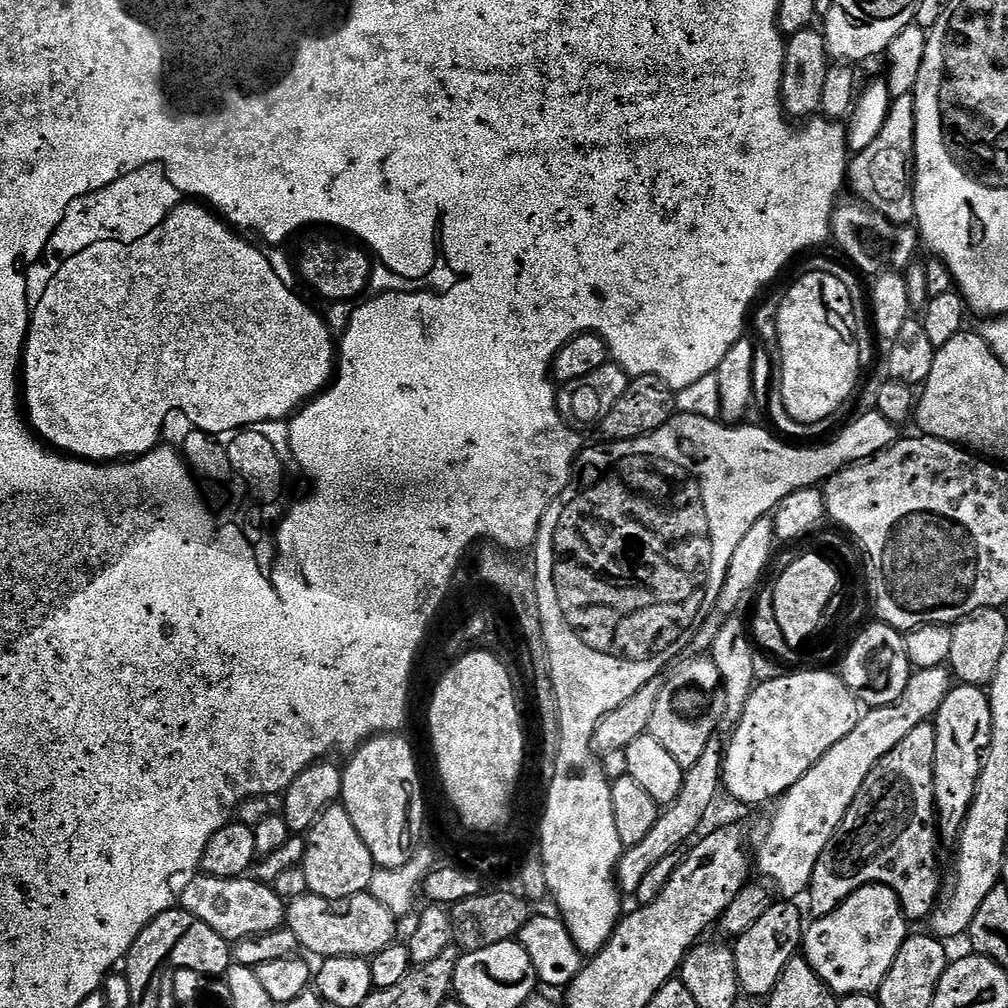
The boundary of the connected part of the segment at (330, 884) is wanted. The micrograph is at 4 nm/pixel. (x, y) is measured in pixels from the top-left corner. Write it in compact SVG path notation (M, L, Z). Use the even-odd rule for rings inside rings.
M331 804L308 829L304 840L302 871L308 892L313 896L337 900L367 892L374 871L372 855L358 838L358 832L354 830L343 804Z

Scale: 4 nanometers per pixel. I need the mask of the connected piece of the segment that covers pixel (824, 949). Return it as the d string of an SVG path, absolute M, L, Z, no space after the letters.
M866 884L852 892L837 908L815 917L804 932L803 959L816 977L837 997L852 996L855 992L875 993L880 981L898 950L910 935L906 919L896 893L882 884Z

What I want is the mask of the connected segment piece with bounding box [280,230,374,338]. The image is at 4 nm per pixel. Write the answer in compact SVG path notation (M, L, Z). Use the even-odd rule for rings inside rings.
M320 230L316 232L316 238L320 240L314 240L310 246L308 246L308 254L304 254L298 262L296 262L296 274L290 276L286 282L282 282L280 287L283 291L290 290L298 280L304 280L304 286L312 292L314 300L316 300L316 310L318 310L317 316L322 326L327 326L333 337L340 337L340 326L342 326L342 314L346 310L348 304L356 304L360 302L358 300L358 294L360 294L360 288L362 288L362 282L364 278L358 276L358 272L362 272L362 264L368 260L370 252L373 252L373 248L366 243L359 234L346 234L344 238L338 236L336 232L328 230L324 234L320 234ZM326 258L328 258L328 272L332 274L332 264L336 262L336 272L338 272L338 278L326 278Z

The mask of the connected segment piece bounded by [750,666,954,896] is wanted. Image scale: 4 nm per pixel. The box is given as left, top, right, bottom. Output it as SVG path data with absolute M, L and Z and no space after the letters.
M947 667L922 668L911 673L908 685L904 688L901 696L897 695L891 704L881 708L868 708L867 711L857 719L856 724L844 738L836 740L823 752L816 761L771 805L772 813L768 821L750 836L750 852L754 857L754 868L761 872L766 879L772 880L772 884L784 896L796 896L805 891L808 879L812 877L814 866L826 846L826 842L834 834L834 830L840 825L844 817L844 811L850 803L850 793L854 786L871 770L873 765L881 759L888 751L902 741L907 734L918 727L919 724L929 721L940 708L942 701L949 688L953 687L954 677Z

